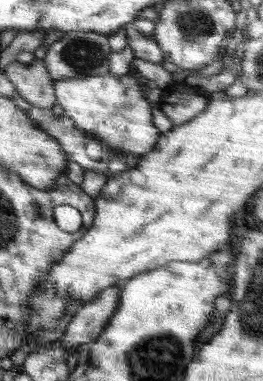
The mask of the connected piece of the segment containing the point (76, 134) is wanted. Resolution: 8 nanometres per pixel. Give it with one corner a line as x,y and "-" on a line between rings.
30,107
26,111
27,117
38,129
42,129
60,145
66,158
78,163
87,171
108,172
108,155
102,161
94,161
86,154
87,143
92,137
86,131
78,129
74,121
65,114
56,117
50,108

